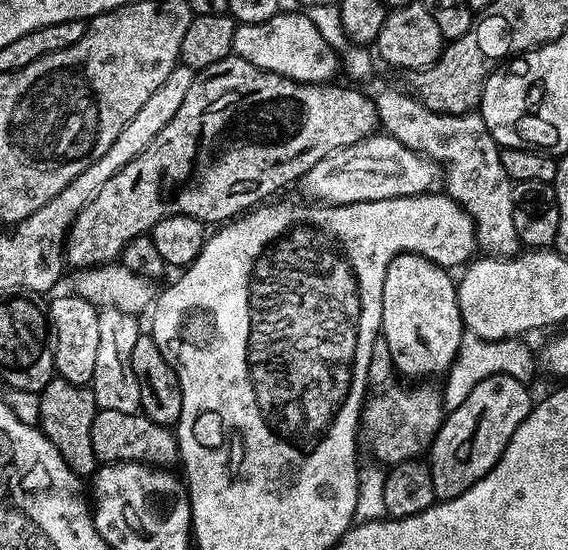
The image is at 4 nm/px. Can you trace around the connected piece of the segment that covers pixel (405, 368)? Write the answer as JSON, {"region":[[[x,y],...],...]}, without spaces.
{"region":[[[397,254],[391,260],[391,264],[387,268],[387,276],[383,280],[383,312],[381,313],[381,333],[387,340],[388,347],[391,352],[391,360],[393,361],[394,371],[398,375],[406,374],[407,377],[413,378],[409,380],[433,380],[436,374],[445,376],[449,373],[449,367],[456,360],[456,354],[459,352],[462,335],[465,334],[466,328],[461,319],[459,312],[459,300],[457,299],[457,282],[452,278],[450,271],[443,266],[436,266],[430,258],[424,258],[421,254]]]}

